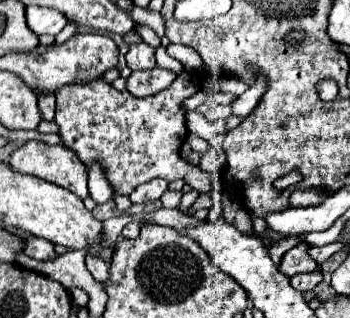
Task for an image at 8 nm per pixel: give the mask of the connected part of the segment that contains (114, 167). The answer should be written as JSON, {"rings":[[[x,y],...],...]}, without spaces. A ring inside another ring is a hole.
{"rings":[[[189,72],[179,74],[167,90],[149,98],[133,98],[129,92],[117,92],[103,78],[63,86],[55,94],[59,136],[63,146],[73,150],[85,166],[99,162],[105,168],[115,194],[129,194],[151,178],[163,178],[167,182],[183,178],[193,190],[207,192],[211,190],[209,174],[201,166],[193,166],[181,158],[181,146],[187,136],[183,102],[199,88],[199,78]]]}

